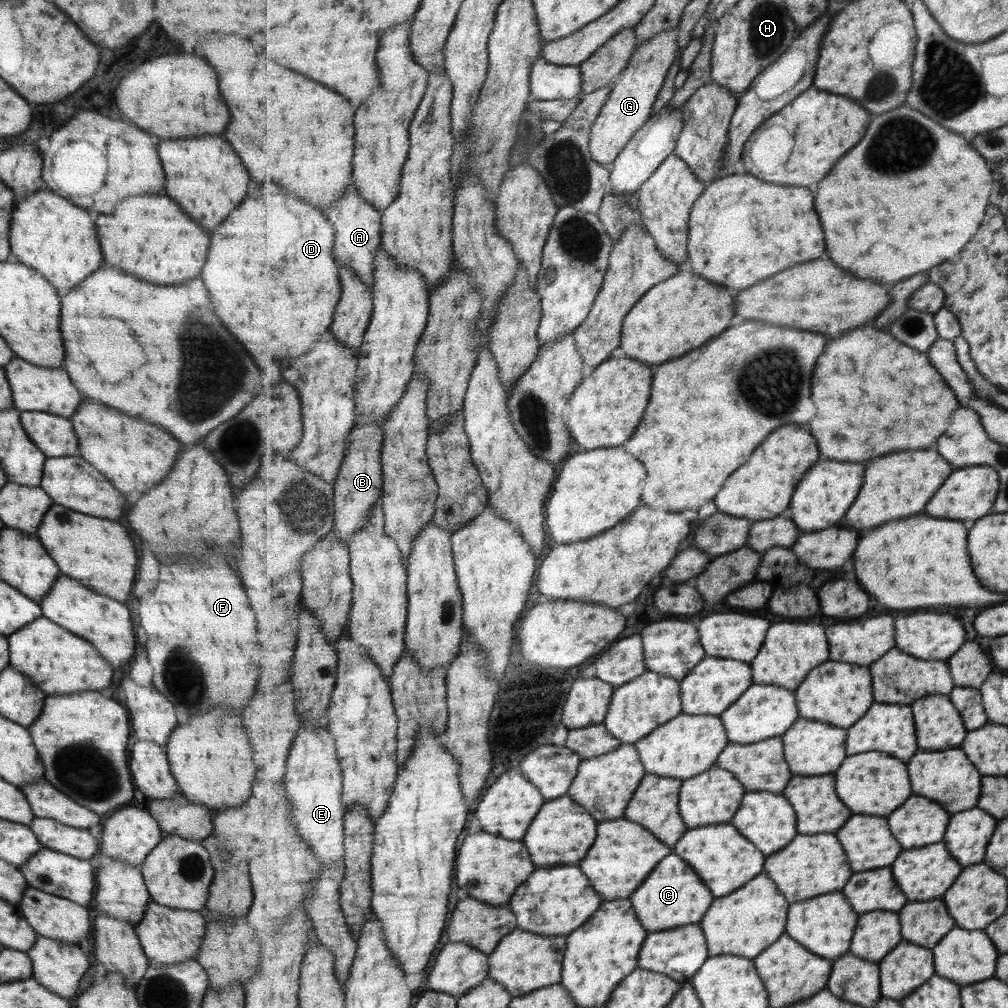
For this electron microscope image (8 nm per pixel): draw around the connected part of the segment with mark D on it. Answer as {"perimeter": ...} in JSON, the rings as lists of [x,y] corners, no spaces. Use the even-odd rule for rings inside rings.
{"perimeter":[[[257,186],[255,188],[249,188],[249,194],[243,198],[243,202],[239,204],[239,208],[235,208],[223,222],[221,226],[217,226],[213,232],[211,232],[211,242],[209,242],[209,250],[207,250],[207,260],[201,268],[201,282],[203,286],[207,288],[207,294],[209,294],[209,302],[211,302],[211,308],[213,312],[217,314],[217,318],[221,320],[221,324],[227,328],[227,332],[245,348],[245,352],[251,356],[251,360],[255,362],[255,366],[259,366],[259,362],[281,362],[285,361],[285,358],[297,358],[307,352],[311,351],[313,347],[317,345],[317,342],[321,339],[321,336],[325,335],[327,330],[330,330],[330,326],[334,321],[334,316],[338,304],[342,297],[342,282],[340,281],[340,266],[335,257],[335,245],[336,245],[336,230],[332,222],[329,222],[321,210],[317,210],[315,206],[309,206],[305,202],[301,202],[301,198],[297,198],[295,194],[285,194],[285,190],[281,186],[259,186],[259,202],[257,202]]]}

